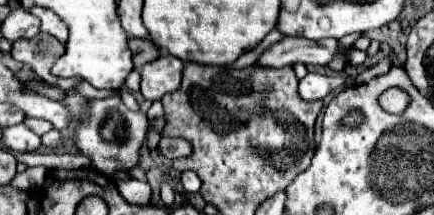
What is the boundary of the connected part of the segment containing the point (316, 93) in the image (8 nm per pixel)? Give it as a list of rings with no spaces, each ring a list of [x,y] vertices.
[[[308,73],[300,81],[300,97],[306,101],[324,99],[328,93],[354,85],[354,77],[338,77],[338,75],[320,75],[320,73]]]

